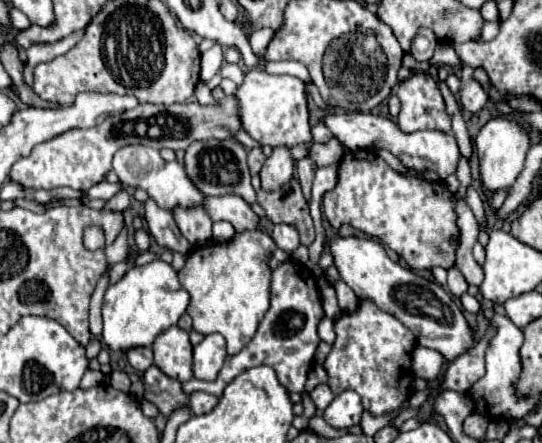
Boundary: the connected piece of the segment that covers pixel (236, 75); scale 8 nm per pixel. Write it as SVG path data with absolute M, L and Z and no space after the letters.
M223 64L221 66L221 72L219 72L223 78L229 78L229 80L233 80L235 84L241 84L243 82L243 72L241 72L241 68L237 66L237 64Z

